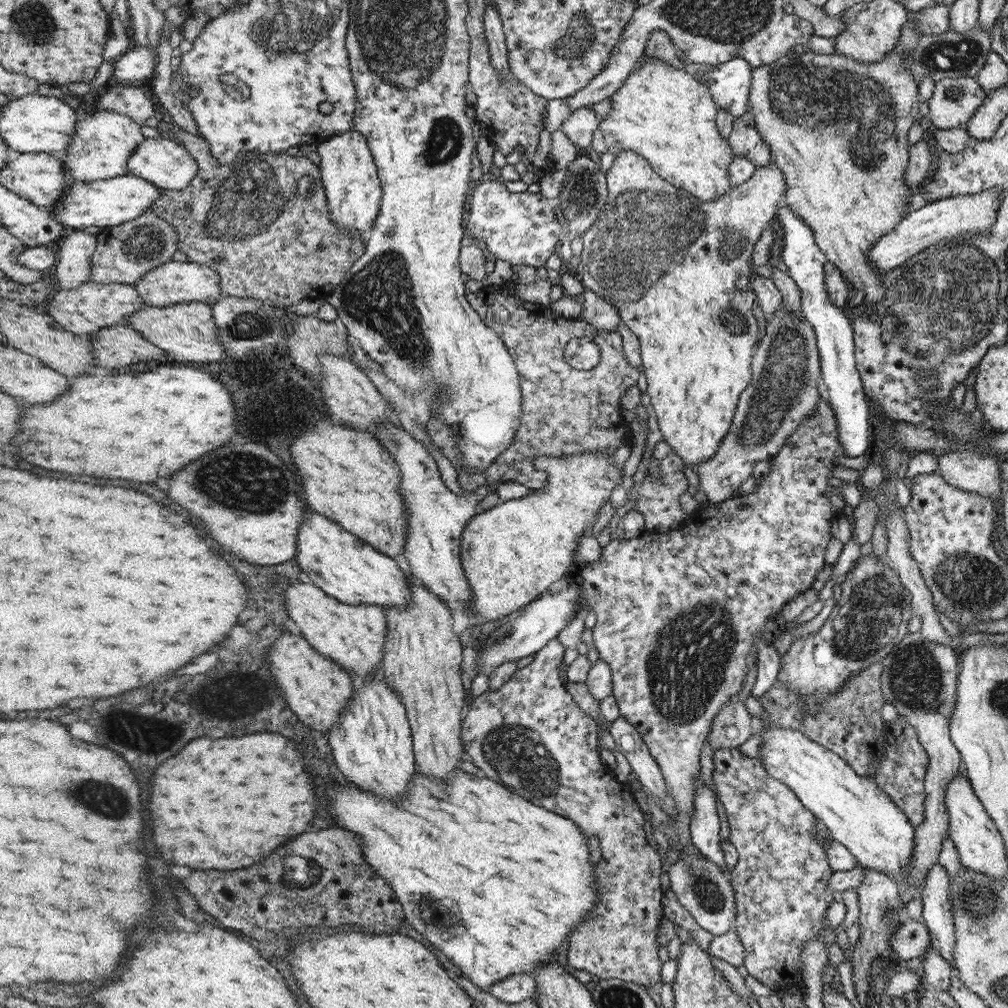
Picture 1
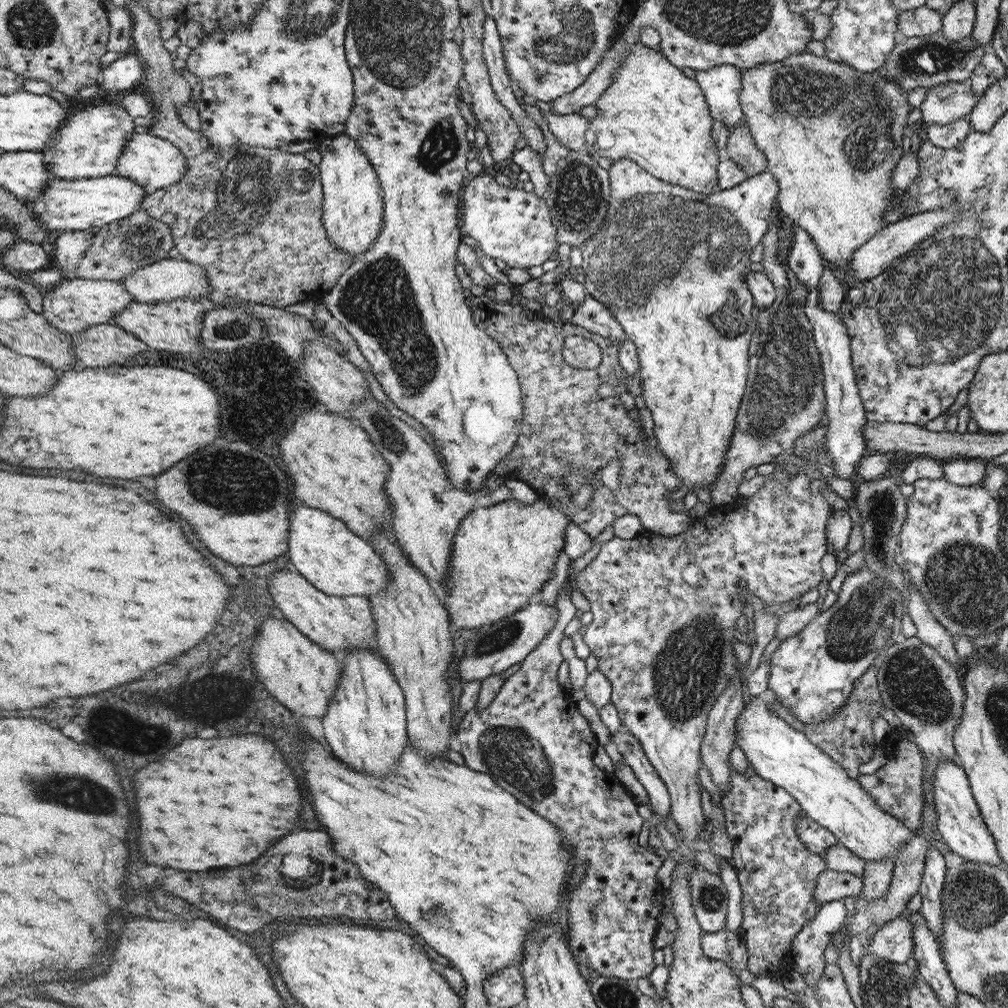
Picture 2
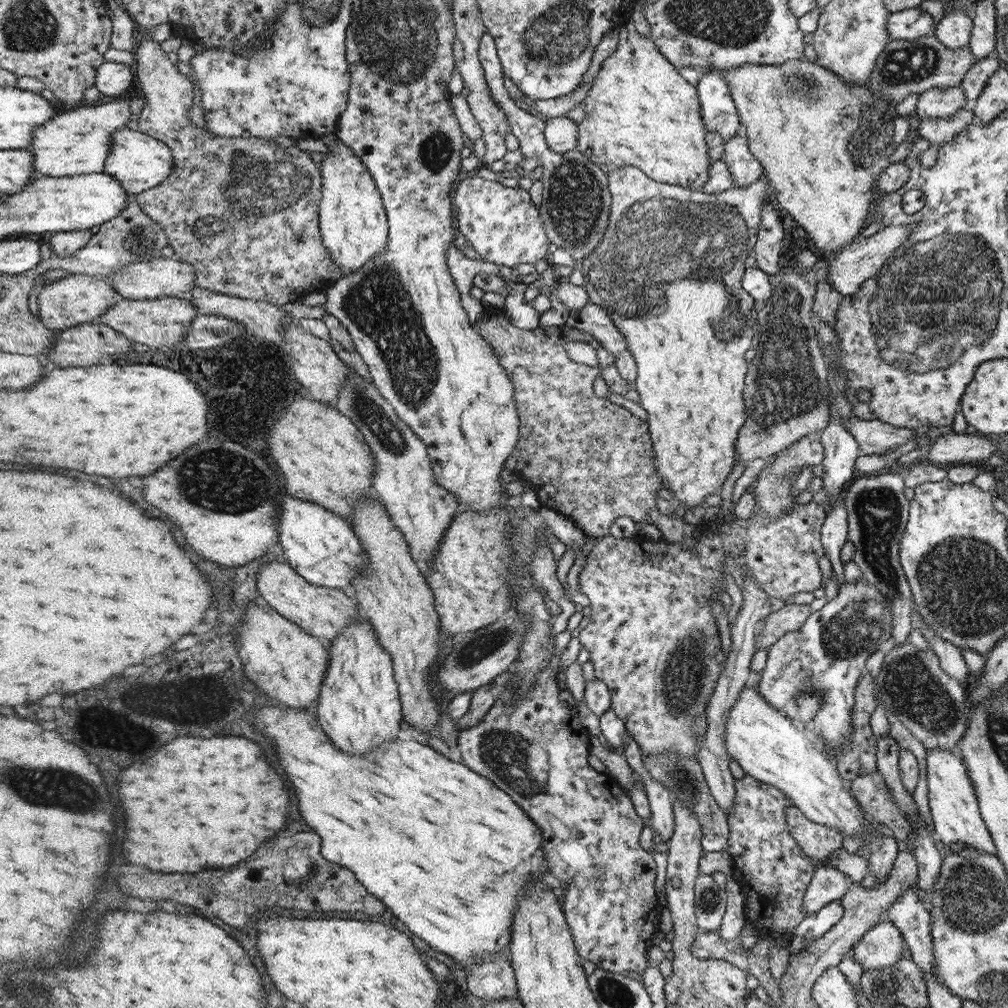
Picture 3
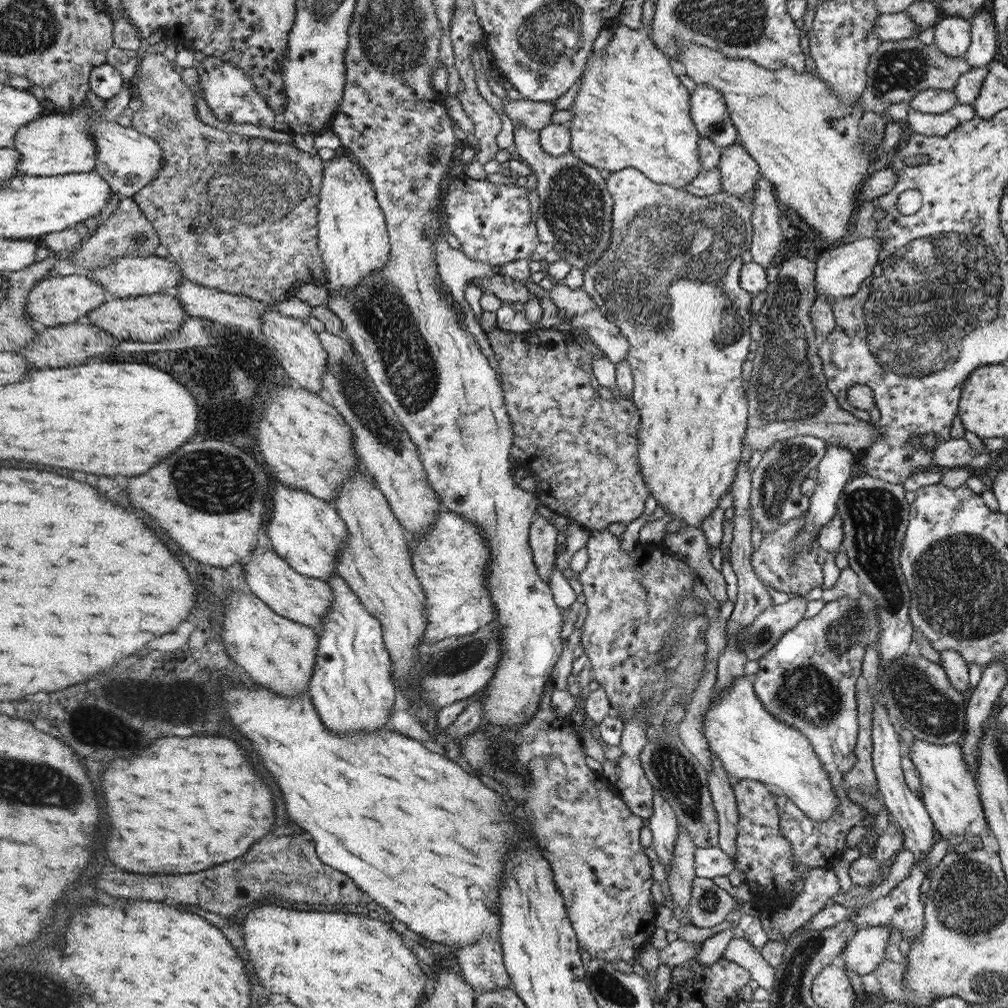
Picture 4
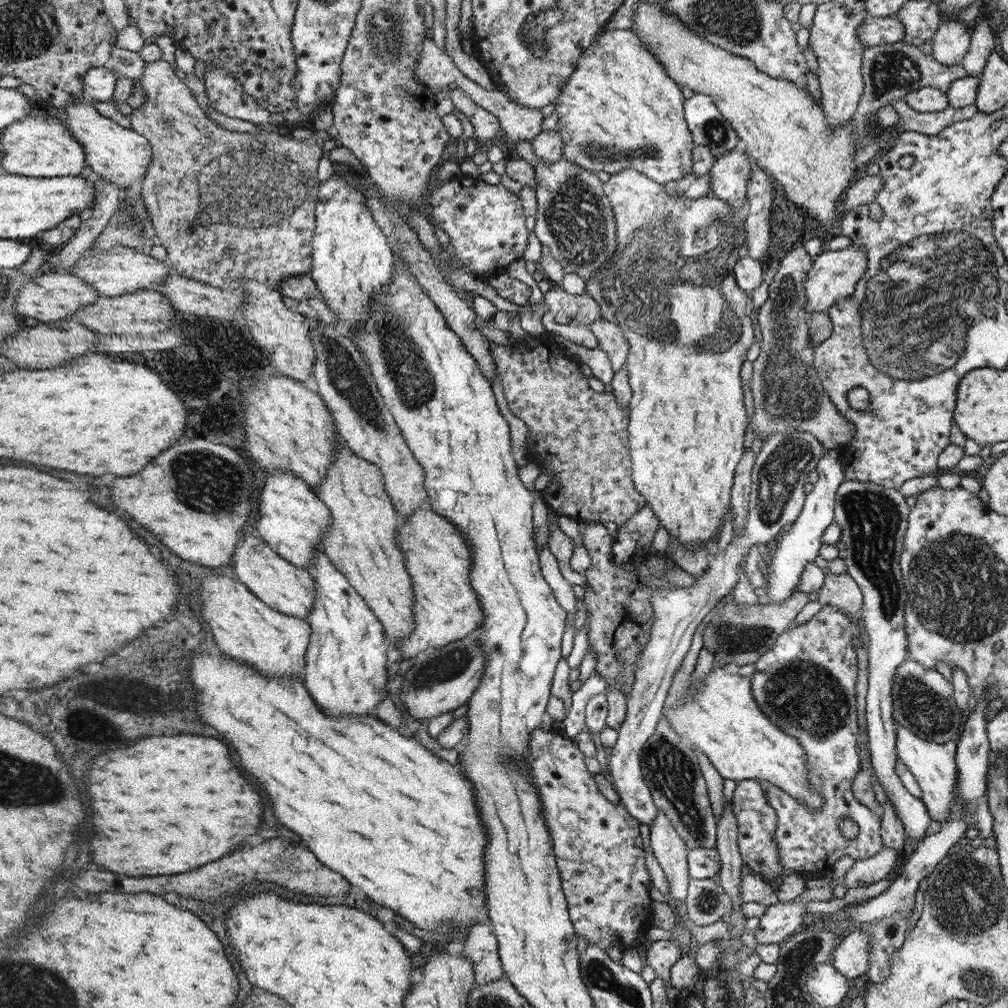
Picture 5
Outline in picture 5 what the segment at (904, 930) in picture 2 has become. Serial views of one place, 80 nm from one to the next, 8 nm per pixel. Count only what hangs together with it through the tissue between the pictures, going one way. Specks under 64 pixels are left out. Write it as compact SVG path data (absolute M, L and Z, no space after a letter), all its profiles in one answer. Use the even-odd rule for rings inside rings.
M849 933L839 941L830 963L847 979L858 978L869 969L870 949L871 941L868 934Z

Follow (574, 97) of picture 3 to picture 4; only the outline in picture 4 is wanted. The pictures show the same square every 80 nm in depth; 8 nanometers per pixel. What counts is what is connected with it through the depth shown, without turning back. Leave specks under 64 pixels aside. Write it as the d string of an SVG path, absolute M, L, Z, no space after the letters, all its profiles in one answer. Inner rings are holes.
M524 98L504 99L502 108L505 115L512 119L515 127L524 125L532 130L542 130L551 122L552 115L557 112L554 101L539 103Z

